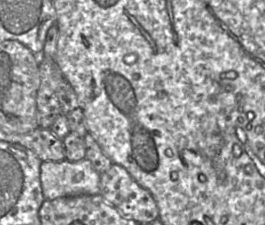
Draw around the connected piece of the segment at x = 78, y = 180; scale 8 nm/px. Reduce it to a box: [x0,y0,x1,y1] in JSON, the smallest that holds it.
[40,158,100,200]

